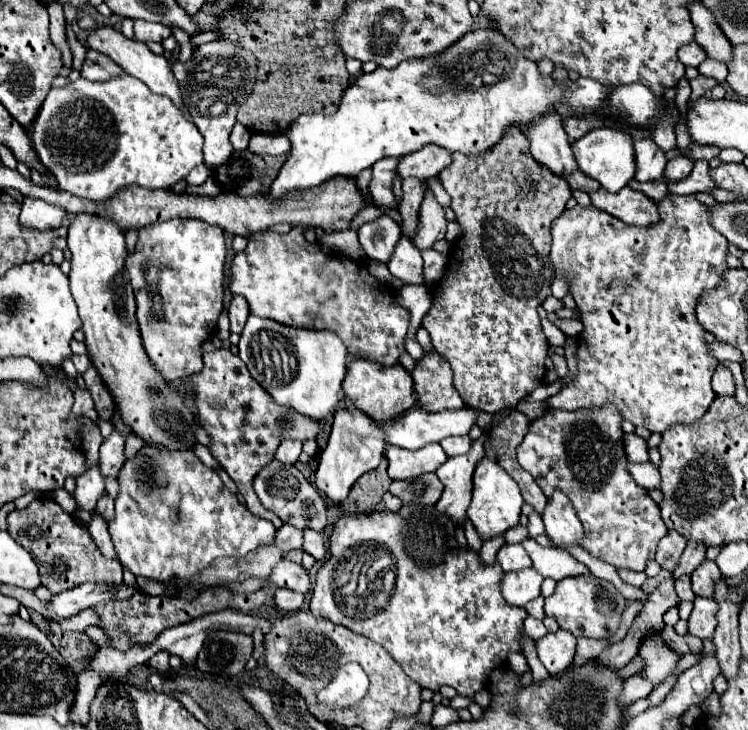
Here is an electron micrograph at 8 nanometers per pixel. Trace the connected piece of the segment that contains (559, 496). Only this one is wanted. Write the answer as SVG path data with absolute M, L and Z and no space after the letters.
M554 490L554 494L548 498L542 520L546 526L546 534L552 538L554 546L558 548L578 544L584 536L582 524L574 514L570 500L560 490Z

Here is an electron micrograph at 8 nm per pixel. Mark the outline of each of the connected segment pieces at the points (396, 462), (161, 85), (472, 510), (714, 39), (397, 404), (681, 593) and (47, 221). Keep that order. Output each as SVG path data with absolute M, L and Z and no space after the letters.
M430 444L422 450L402 450L400 446L388 446L386 458L390 462L388 476L392 480L406 480L426 472L436 472L448 456L440 444Z
M102 26L102 28L96 28L96 30L92 30L92 32L88 34L86 46L92 48L92 50L96 50L96 52L102 52L102 54L110 56L114 62L118 62L118 64L124 68L126 74L130 74L130 76L142 80L152 92L168 96L176 106L182 106L178 80L176 80L174 74L172 74L170 62L168 62L164 56L156 56L154 52L150 52L146 44L142 44L142 42L138 42L138 40L126 38L122 32L114 30L112 26Z
M482 458L478 462L478 466L474 470L472 484L474 484L474 488L472 488L472 502L470 502L470 508L468 508L468 518L470 518L472 526L476 528L476 532L482 540L490 540L494 536L500 536L508 528L518 524L520 508L524 504L520 488L494 460Z
M694 2L690 4L690 16L692 16L692 24L696 26L694 40L702 46L702 50L706 50L706 58L728 64L732 58L732 44L716 26L710 10L706 10L702 2Z
M352 358L348 362L348 372L344 378L344 392L358 410L362 410L364 414L368 414L372 420L380 424L398 418L400 414L410 410L416 402L414 382L412 382L410 372L406 372L400 364L382 366L366 358Z
M682 576L676 580L676 592L678 592L678 598L680 600L694 600L694 592L690 588L690 576Z
M24 198L22 212L20 212L20 224L24 228L36 228L36 230L52 230L62 224L64 210L60 210L54 204L46 204L38 198Z

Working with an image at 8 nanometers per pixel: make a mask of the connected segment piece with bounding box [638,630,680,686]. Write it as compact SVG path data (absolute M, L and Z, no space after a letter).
M660 630L652 632L646 640L642 640L638 656L642 656L646 660L644 676L648 676L654 682L654 686L658 686L668 674L674 672L678 658L680 658L676 652L672 652L668 646L664 646Z

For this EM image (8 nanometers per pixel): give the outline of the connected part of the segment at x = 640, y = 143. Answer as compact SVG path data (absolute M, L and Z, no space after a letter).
M636 140L634 142L634 156L636 156L636 180L648 182L648 180L664 180L664 166L666 156L664 152L650 140Z

